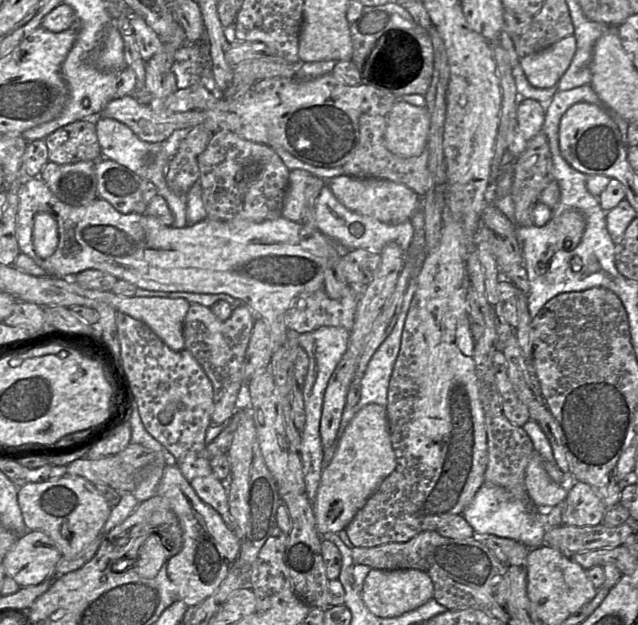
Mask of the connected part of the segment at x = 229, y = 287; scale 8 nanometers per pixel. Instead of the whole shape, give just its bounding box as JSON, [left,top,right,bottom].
[16,177,349,353]

